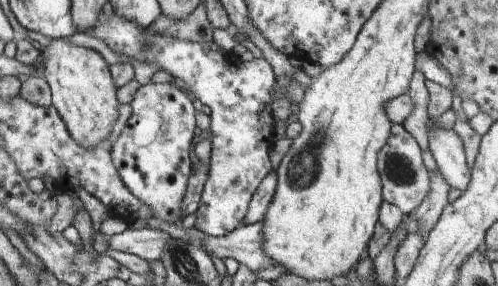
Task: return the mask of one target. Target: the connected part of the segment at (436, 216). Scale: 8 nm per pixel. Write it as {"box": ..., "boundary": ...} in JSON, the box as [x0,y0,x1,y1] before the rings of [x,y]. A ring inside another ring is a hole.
{"box":[413,169,452,237],"boundary":[[[438,169],[430,173],[430,191],[426,199],[420,204],[420,207],[414,212],[413,218],[418,221],[420,235],[428,237],[428,233],[437,224],[446,206],[450,204],[448,196],[452,187],[448,181],[442,177],[442,173]]]}

